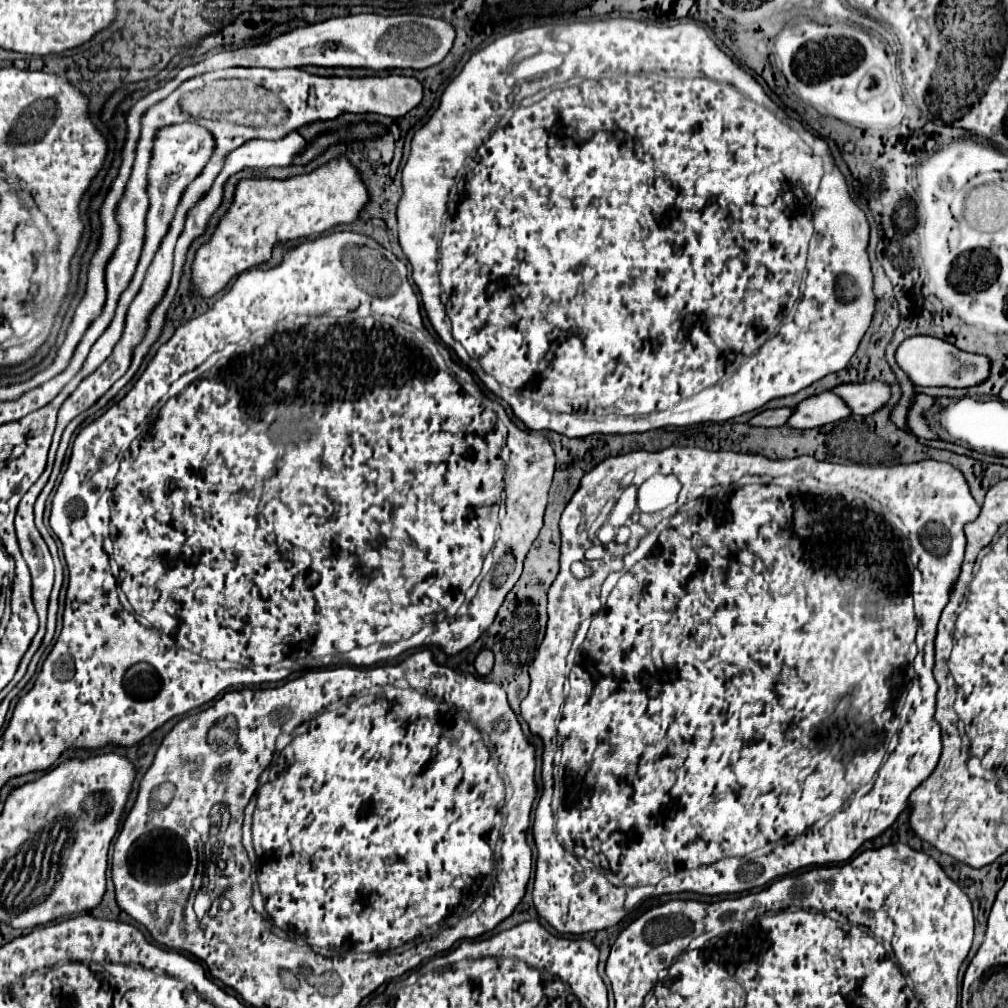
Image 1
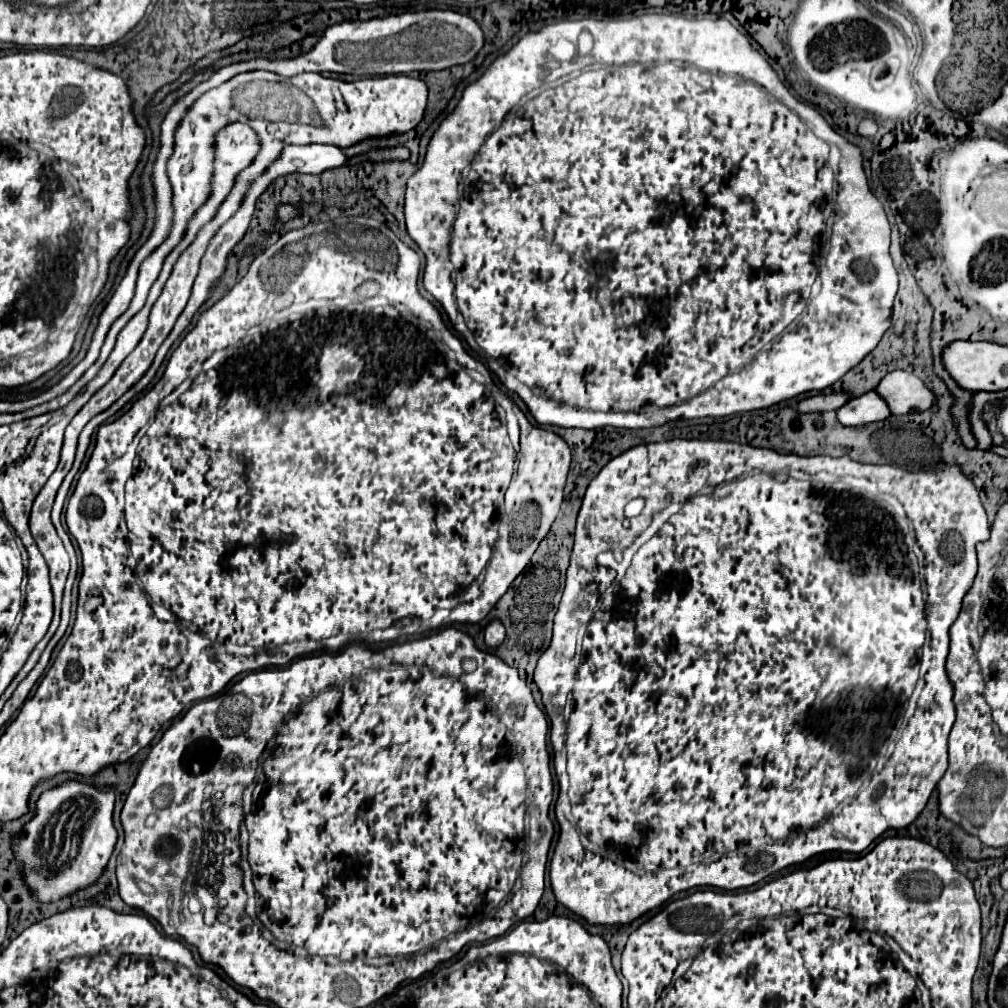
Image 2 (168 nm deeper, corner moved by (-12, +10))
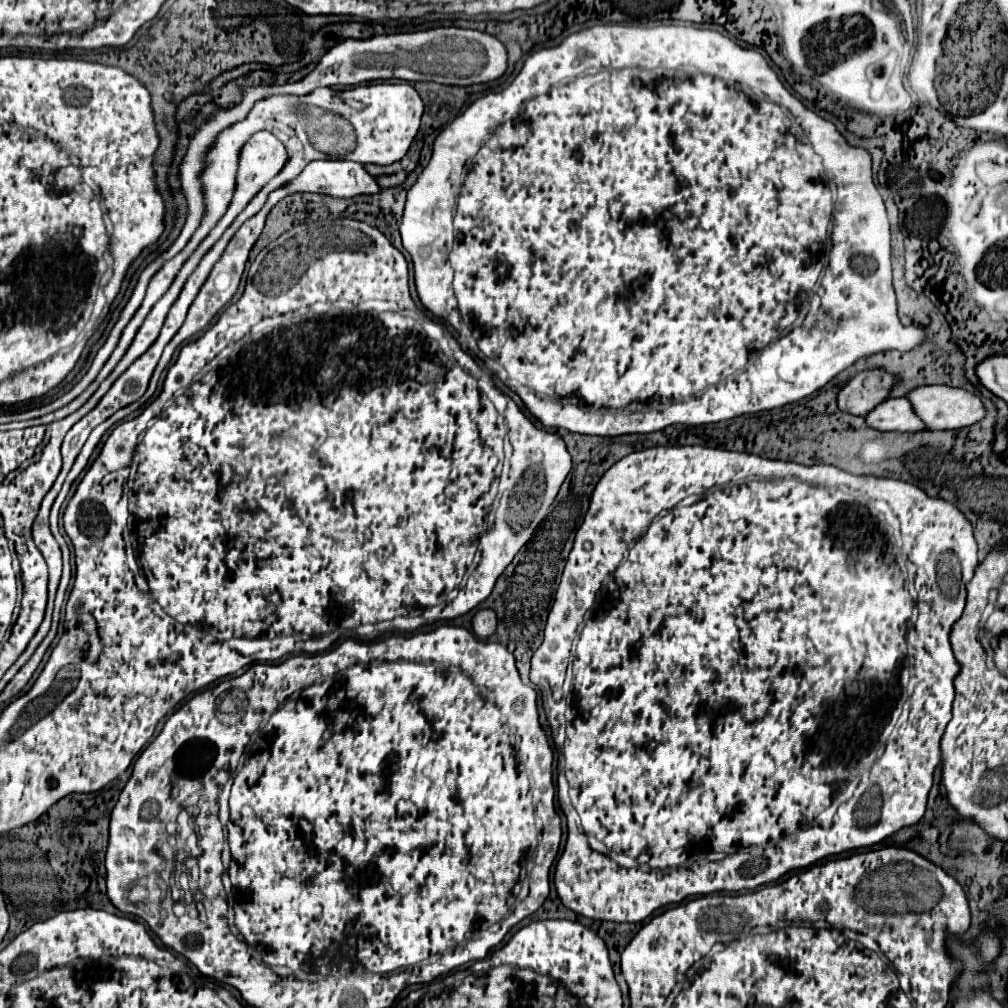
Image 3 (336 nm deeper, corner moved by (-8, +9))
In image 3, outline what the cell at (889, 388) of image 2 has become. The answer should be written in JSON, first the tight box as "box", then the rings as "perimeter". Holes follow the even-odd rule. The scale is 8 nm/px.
{"box":[910,385,986,431],"perimeter":[[[928,385],[928,387],[918,387],[914,389],[910,395],[910,401],[916,409],[916,415],[928,425],[928,429],[936,431],[946,431],[946,429],[962,429],[962,427],[970,427],[978,421],[984,419],[986,409],[984,403],[978,395],[960,389],[960,387],[948,387],[948,385]]]}

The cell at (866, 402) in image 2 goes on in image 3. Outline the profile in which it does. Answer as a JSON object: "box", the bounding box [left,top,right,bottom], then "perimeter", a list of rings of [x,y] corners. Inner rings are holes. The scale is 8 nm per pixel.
{"box":[866,399,928,433],"perimeter":[[[888,399],[866,415],[866,423],[878,431],[900,431],[916,433],[928,427],[916,417],[908,399]]]}

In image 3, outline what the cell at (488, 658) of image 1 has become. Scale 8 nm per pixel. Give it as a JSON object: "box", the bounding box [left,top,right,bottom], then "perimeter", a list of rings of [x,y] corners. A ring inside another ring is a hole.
{"box":[472,609,496,639],"perimeter":[[[480,609],[472,619],[472,629],[482,639],[490,637],[496,631],[496,613],[492,609]]]}

